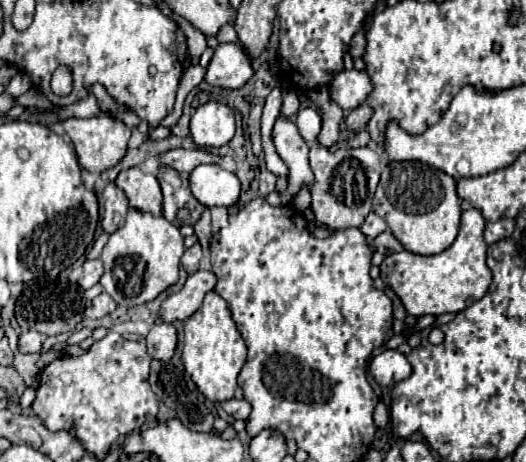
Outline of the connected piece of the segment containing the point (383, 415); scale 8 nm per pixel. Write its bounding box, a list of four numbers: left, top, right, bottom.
[373,402,389,428]

